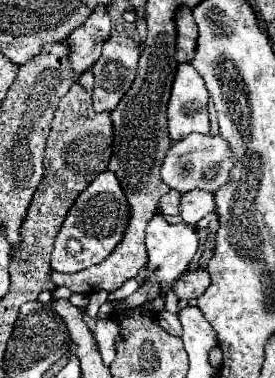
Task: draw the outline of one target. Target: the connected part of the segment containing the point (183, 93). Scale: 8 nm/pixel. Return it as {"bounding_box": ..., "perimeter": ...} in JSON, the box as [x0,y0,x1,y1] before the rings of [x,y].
{"bounding_box":[167,63,209,141],"perimeter":[[[181,63],[173,81],[167,109],[169,137],[173,141],[181,141],[189,133],[209,133],[207,99],[209,93],[205,89],[203,77],[191,63]]]}

